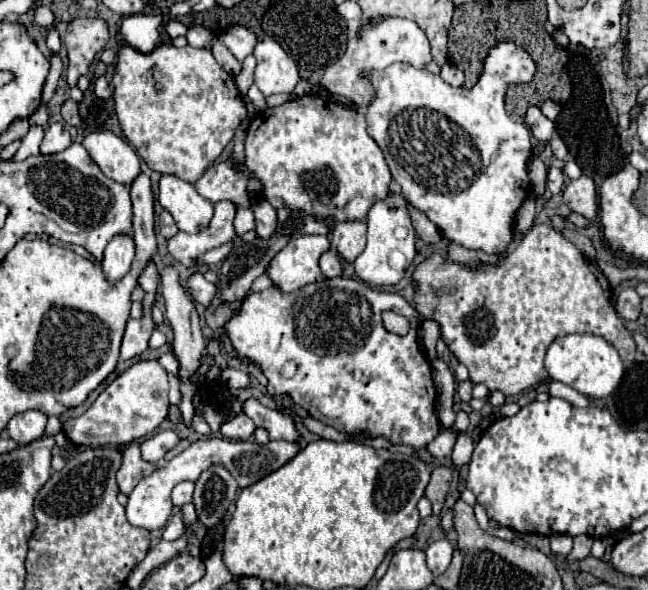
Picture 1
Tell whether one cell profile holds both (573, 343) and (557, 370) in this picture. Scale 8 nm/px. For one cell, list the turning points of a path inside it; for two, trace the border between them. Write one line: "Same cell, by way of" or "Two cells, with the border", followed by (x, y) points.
Same cell, by way of (570, 356), (557, 369)

